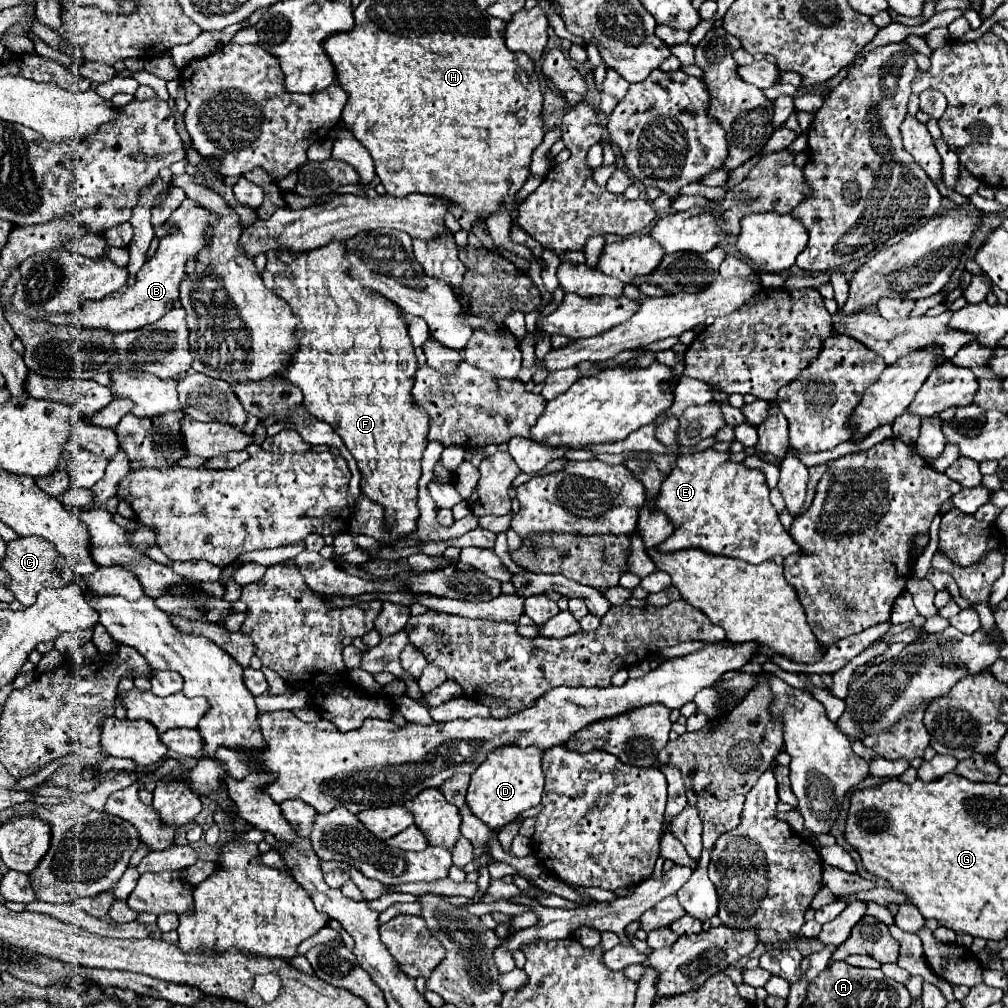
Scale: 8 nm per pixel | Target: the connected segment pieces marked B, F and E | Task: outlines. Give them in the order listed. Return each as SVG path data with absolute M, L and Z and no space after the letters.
M186 197L180 207L170 215L170 219L164 223L166 227L176 227L176 231L164 235L160 239L160 245L156 253L144 261L142 269L136 275L134 285L124 285L124 289L118 289L116 293L110 293L108 297L100 301L86 301L80 311L76 311L78 325L82 327L106 327L112 333L124 333L134 331L140 327L146 327L150 323L156 323L160 317L164 317L170 309L178 303L178 289L180 283L186 277L186 263L190 259L196 261L200 249L208 245L208 239L212 237L208 229L216 227L216 221L220 221L220 215L202 207L194 199Z
M332 241L324 247L312 249L298 257L282 253L276 257L268 251L268 263L262 279L280 299L290 305L292 315L298 317L298 353L292 357L286 379L304 393L304 409L318 421L326 421L344 441L346 449L356 459L360 469L360 491L382 505L390 537L404 539L416 531L420 517L418 509L418 481L422 475L420 459L426 449L428 415L412 403L412 385L416 373L416 355L408 337L408 323L398 305L392 305L380 293L352 281L346 275L348 259L344 243Z
M706 449L692 455L678 455L676 467L664 479L656 501L656 509L668 515L674 531L656 547L656 551L674 553L694 547L754 565L774 559L776 555L788 557L796 553L798 545L784 531L768 493L770 489L764 475L756 469L732 463L728 453Z

